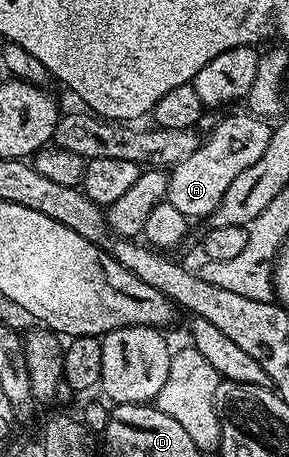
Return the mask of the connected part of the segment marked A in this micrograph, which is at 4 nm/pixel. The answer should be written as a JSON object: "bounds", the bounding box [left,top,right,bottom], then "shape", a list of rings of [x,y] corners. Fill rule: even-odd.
{"bounds":[166,112,272,219],"shape":[[[243,112],[232,113],[229,117],[227,115],[221,116],[220,122],[213,132],[201,140],[198,149],[192,155],[187,156],[185,160],[171,166],[168,173],[166,200],[174,207],[178,207],[178,211],[182,211],[182,215],[186,215],[189,219],[196,219],[196,217],[211,218],[212,213],[218,207],[218,203],[222,203],[222,195],[226,195],[226,187],[230,187],[230,183],[234,183],[234,179],[238,179],[238,175],[242,175],[242,171],[246,171],[246,167],[250,167],[250,163],[255,163],[262,156],[262,151],[266,151],[266,143],[270,143],[272,138],[269,122],[251,112]]]}

